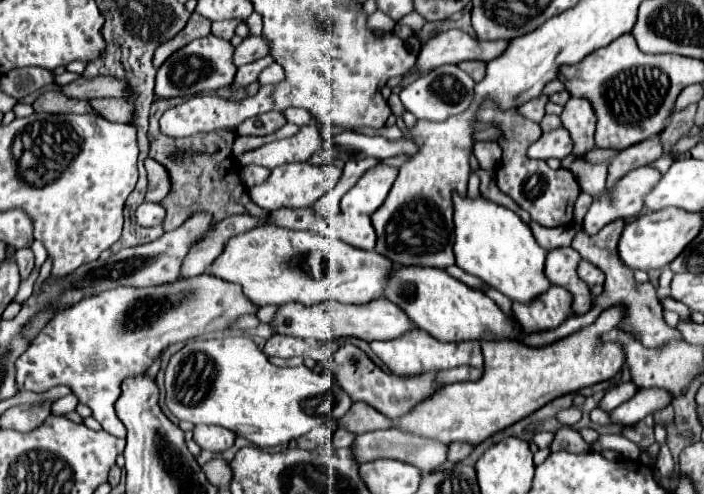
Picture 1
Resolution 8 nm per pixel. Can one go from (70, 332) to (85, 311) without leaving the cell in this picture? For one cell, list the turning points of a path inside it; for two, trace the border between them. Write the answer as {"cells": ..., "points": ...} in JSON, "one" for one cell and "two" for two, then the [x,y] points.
{"cells":"one","points":[[77,320]]}

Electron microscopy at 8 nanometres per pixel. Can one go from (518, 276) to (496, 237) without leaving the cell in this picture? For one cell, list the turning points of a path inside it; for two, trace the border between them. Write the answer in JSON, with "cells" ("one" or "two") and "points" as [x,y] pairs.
{"cells":"one","points":[[511,257]]}

